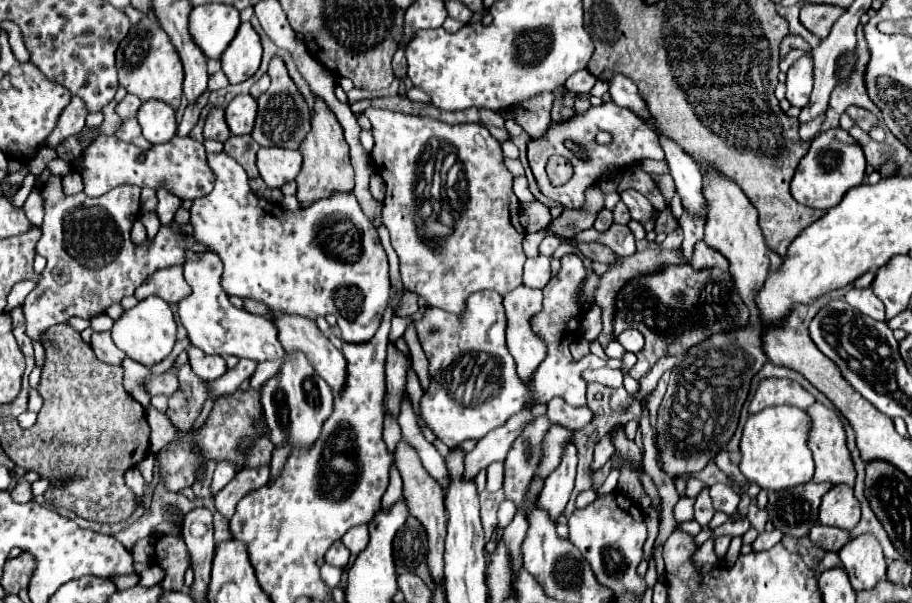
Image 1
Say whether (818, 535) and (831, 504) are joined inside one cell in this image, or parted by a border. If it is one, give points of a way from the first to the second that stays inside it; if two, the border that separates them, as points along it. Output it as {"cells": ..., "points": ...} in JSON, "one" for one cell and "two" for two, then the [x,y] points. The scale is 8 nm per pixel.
{"cells":"two","points":[[819,522],[830,527],[837,527],[849,532]]}

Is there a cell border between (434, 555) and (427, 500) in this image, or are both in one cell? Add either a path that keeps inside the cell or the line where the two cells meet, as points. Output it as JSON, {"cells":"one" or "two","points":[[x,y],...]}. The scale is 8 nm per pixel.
{"cells":"one","points":[[433,527]]}

